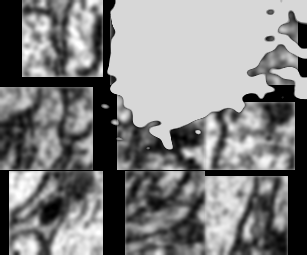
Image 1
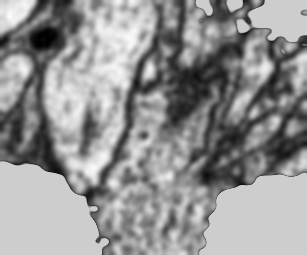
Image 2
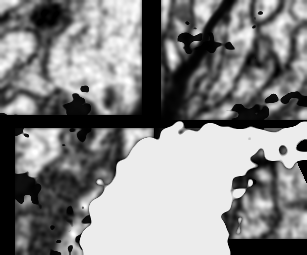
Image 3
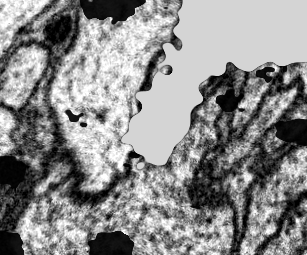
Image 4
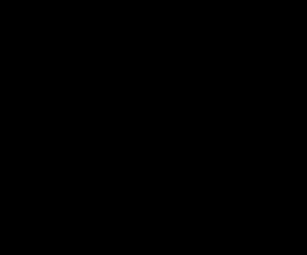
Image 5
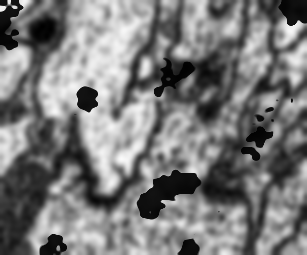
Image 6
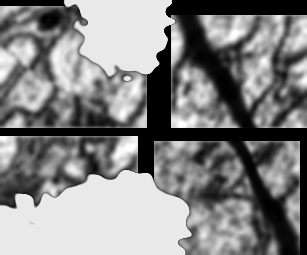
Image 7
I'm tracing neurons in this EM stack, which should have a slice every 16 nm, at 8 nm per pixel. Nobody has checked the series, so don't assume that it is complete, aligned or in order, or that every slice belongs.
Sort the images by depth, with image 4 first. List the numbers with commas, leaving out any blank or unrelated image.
4, 6, 3, 2, 1, 7

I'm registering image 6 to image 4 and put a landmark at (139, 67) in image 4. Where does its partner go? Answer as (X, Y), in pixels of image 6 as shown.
(124, 67)

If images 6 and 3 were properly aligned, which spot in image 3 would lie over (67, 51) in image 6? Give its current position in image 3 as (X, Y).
(77, 36)

